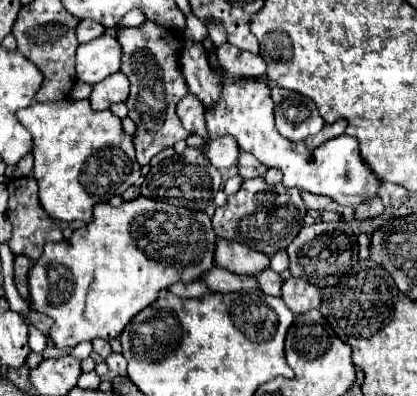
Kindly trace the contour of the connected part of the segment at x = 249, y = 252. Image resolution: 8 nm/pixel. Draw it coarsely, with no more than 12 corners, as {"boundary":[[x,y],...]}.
{"boundary":[[219,239],[215,265],[255,275],[269,259],[237,241]]}

